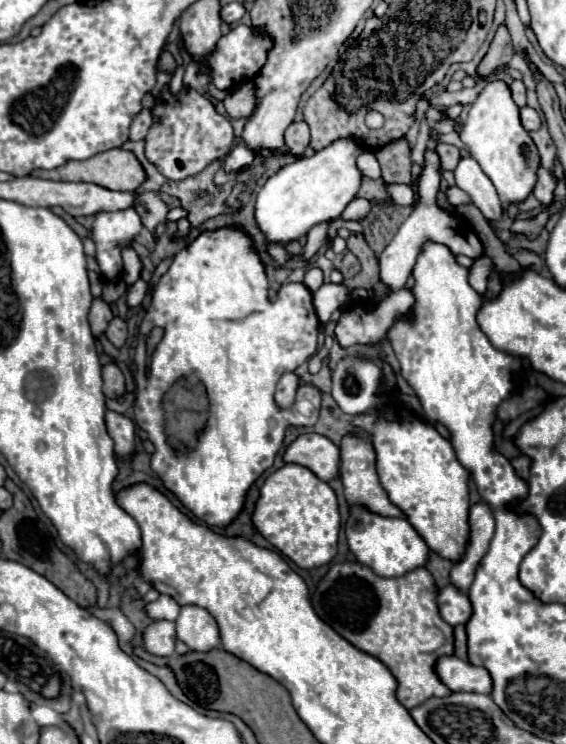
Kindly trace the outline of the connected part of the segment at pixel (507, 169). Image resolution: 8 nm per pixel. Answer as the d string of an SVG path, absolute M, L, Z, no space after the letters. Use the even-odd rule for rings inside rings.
M494 80L486 84L486 88L480 92L478 100L468 112L460 138L470 150L470 156L482 166L484 174L492 180L504 212L512 204L522 204L534 192L540 170L540 156L530 134L520 124L518 106L514 104L510 88L504 82Z

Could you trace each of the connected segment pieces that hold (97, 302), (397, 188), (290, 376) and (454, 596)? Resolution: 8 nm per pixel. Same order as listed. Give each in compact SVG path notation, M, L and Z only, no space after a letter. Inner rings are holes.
M94 298L94 300L92 300L92 306L90 306L88 320L90 320L92 334L94 334L94 336L100 336L100 334L106 330L106 324L112 320L112 310L110 310L110 306L108 306L102 298Z
M386 184L386 190L396 204L402 204L402 206L414 206L416 204L416 194L406 184Z
M286 372L280 380L278 380L278 386L276 386L276 402L282 406L282 408L290 408L294 404L294 396L296 396L296 390L298 390L300 382L298 382L298 376L294 372Z
M446 586L438 592L438 608L440 608L440 616L450 626L466 624L472 616L472 604L470 604L468 596L458 592L458 588L450 588L450 586Z

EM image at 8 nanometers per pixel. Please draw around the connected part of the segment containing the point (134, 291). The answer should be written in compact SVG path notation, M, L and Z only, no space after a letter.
M138 280L138 282L128 290L128 294L126 294L126 304L128 304L130 308L138 306L138 304L144 300L144 296L146 296L146 288L148 288L148 284L146 284L144 280Z

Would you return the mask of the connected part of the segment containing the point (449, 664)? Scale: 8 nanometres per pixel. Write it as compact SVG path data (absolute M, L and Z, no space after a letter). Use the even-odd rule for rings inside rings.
M444 656L442 660L438 660L436 672L452 692L492 692L490 672L486 672L486 668L472 666L456 656Z

